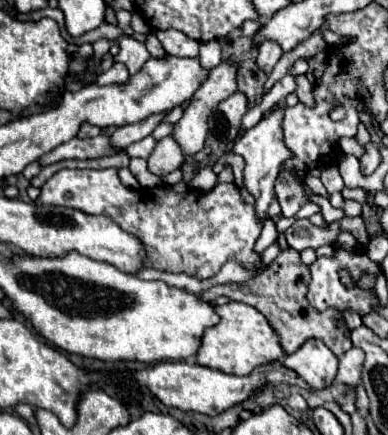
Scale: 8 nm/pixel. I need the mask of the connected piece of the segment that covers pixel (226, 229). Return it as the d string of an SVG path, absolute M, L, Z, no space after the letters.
M63 168L53 174L41 188L41 196L37 204L53 204L53 206L69 206L79 208L87 214L109 214L123 230L135 234L147 252L147 268L169 270L169 272L185 272L199 280L215 276L227 260L237 260L245 266L259 264L259 254L253 252L253 244L259 238L261 222L255 222L255 212L251 204L245 204L239 196L239 190L233 184L217 184L209 192L189 190L185 194L175 194L169 186L157 188L137 188L129 190L121 184L117 176L117 168L105 170L69 170Z

